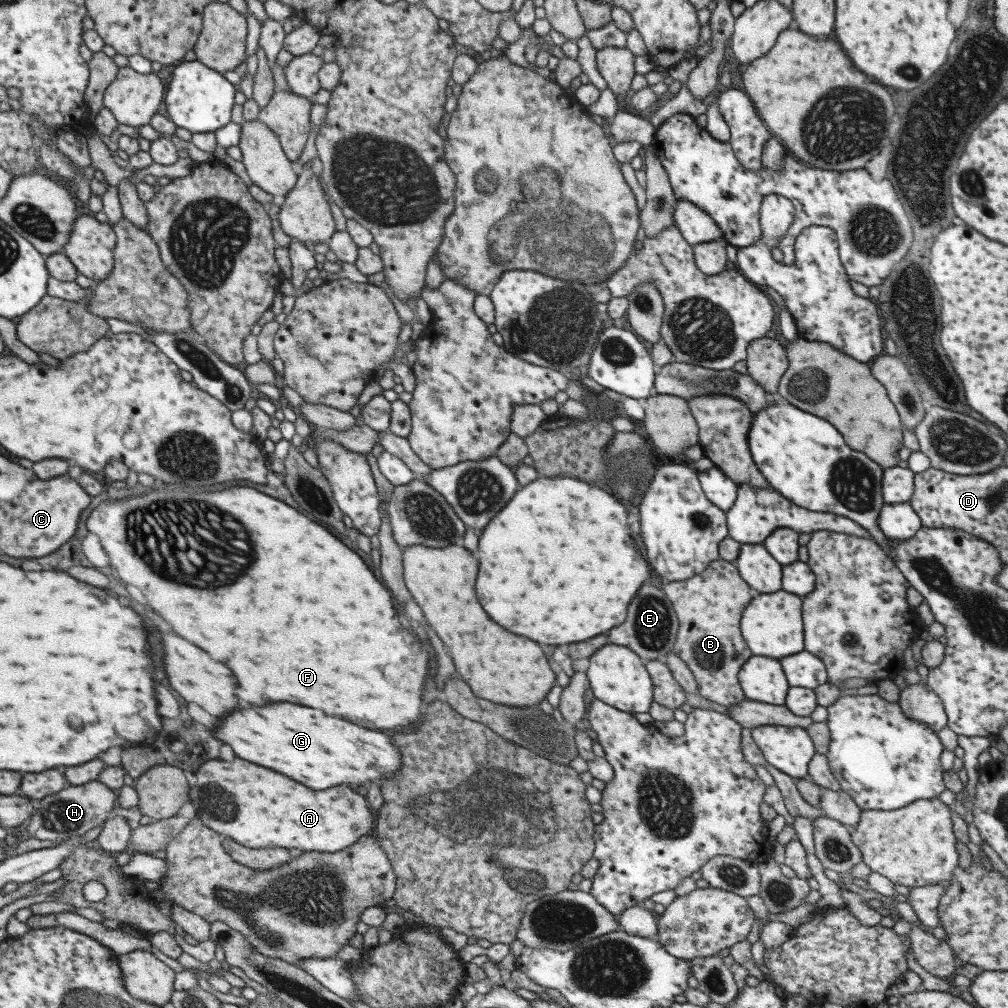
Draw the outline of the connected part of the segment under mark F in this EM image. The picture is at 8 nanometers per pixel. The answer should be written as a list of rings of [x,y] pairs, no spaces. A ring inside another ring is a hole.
[[[165,486],[163,490],[153,490],[149,494],[141,494],[129,500],[102,502],[89,513],[85,527],[101,542],[117,576],[123,582],[139,588],[145,600],[149,602],[149,606],[161,614],[161,618],[175,630],[175,634],[179,634],[181,638],[189,640],[191,644],[195,644],[197,648],[205,652],[209,652],[209,648],[225,648],[225,650],[229,648],[231,650],[231,654],[225,658],[225,666],[237,678],[235,696],[239,700],[245,700],[253,706],[269,704],[269,702],[305,704],[309,708],[319,708],[329,716],[341,716],[343,720],[361,724],[363,728],[371,728],[371,730],[393,730],[397,726],[408,728],[422,719],[425,703],[421,700],[421,694],[423,694],[423,684],[427,680],[427,666],[429,666],[429,656],[425,654],[423,646],[417,640],[413,640],[409,632],[403,632],[397,620],[393,602],[391,602],[391,594],[387,590],[383,592],[381,582],[375,580],[375,576],[365,566],[365,562],[355,552],[351,552],[347,546],[343,546],[337,538],[333,538],[325,528],[311,522],[309,518],[293,510],[291,506],[273,497],[269,498],[253,488],[245,488],[245,486],[227,488],[221,492],[191,492],[189,488]]]

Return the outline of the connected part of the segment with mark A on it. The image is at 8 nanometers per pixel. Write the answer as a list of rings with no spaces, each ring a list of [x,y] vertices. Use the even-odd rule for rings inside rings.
[[[233,758],[231,762],[225,760],[207,760],[194,772],[195,784],[189,787],[189,800],[196,810],[199,821],[218,835],[226,836],[234,843],[247,848],[299,848],[305,852],[337,852],[345,846],[351,846],[361,834],[365,834],[371,824],[373,816],[365,806],[365,798],[355,794],[347,786],[335,786],[331,790],[309,790],[303,784],[289,780],[269,768],[261,768],[257,764],[249,764],[245,760]]]

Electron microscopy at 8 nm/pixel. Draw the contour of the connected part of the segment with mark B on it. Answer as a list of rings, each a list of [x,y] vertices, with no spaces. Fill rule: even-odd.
[[[713,560],[693,578],[665,584],[663,592],[679,622],[677,640],[671,652],[692,672],[698,694],[724,707],[744,700],[737,675],[740,666],[752,655],[741,640],[739,618],[741,610],[749,604],[751,594],[749,586],[739,578],[734,563]]]

